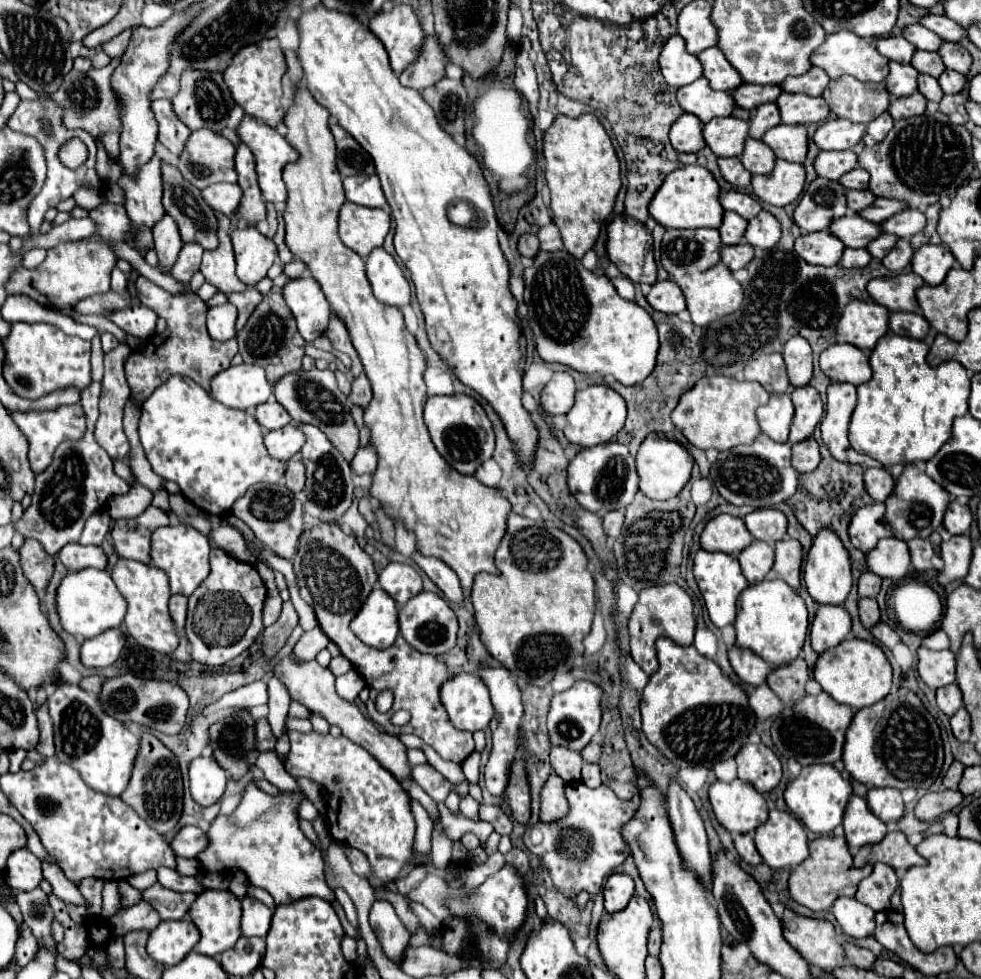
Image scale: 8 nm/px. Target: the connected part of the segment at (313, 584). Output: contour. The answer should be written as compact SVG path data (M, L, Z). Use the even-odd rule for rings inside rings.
M317 523L307 535L301 537L293 567L301 587L299 593L315 609L319 627L333 643L339 645L341 653L367 681L371 689L371 695L365 703L369 717L391 735L413 733L421 737L427 745L431 745L445 761L463 763L473 753L473 737L465 731L457 731L449 723L449 717L441 707L439 689L445 683L445 679L453 677L445 661L433 655L421 655L419 651L413 651L413 647L405 643L403 637L397 637L397 641L389 649L375 649L357 639L355 633L349 629L351 619L359 613L361 605L365 603L367 595L377 583L373 561L357 543L357 539L353 535L345 535L337 523ZM383 689L391 689L395 693L395 703L387 713L379 713L375 709L375 697ZM397 709L405 709L411 713L409 725L395 727L389 723L391 715Z

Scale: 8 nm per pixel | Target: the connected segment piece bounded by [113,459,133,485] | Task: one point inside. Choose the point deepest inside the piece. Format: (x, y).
(122, 468)

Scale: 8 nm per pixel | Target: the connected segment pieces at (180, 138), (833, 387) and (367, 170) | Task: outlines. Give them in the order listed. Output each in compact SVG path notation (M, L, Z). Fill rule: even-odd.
M157 99L151 103L151 109L155 113L155 119L159 123L159 141L175 155L179 157L191 131L179 121L179 117L173 113L169 99Z
M831 383L827 389L827 413L821 421L821 439L837 461L884 468L878 461L857 453L847 439L851 413L857 405L857 389L847 383Z
M329 119L329 129L337 143L337 169L341 177L349 175L373 175L375 165L369 153L343 129L335 123L335 119Z

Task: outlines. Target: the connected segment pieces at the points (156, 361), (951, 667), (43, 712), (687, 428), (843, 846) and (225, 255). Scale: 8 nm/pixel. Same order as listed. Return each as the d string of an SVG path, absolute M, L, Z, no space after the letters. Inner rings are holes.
M145 277L137 279L137 291L141 303L163 318L167 329L163 335L151 337L141 351L133 351L125 359L125 375L131 387L131 399L143 403L161 383L165 383L167 377L177 373L191 377L209 393L211 379L219 371L225 371L237 353L237 339L231 339L229 343L217 343L215 339L209 339L209 333L205 331L205 303L193 291L187 291L185 295L171 295Z
M919 647L919 677L931 689L945 687L955 681L955 655L953 651L931 651L927 647Z
M39 705L37 707L37 719L39 719L39 727L41 727L41 739L37 745L37 751L43 757L53 757L55 755L55 745L53 745L53 721L49 717L47 705Z
M703 377L693 389L681 395L679 405L671 413L675 427L697 449L725 451L737 445L749 445L761 433L755 409L769 401L769 393L753 381L737 381L731 377Z
M819 837L815 841L811 841L809 847L811 847L809 859L805 859L801 865L797 865L791 871L791 877L789 877L789 895L799 905L805 905L811 911L831 909L835 899L843 897L843 895L855 897L859 881L865 879L867 875L871 875L871 865L865 865L861 869L857 869L853 865L853 857L849 853L845 837Z
M217 215L217 223L219 223L217 225L219 247L203 253L201 273L205 275L205 281L219 287L225 295L233 291L245 291L247 285L241 283L235 275L235 255L233 255L229 233L227 233L231 219L227 215Z

